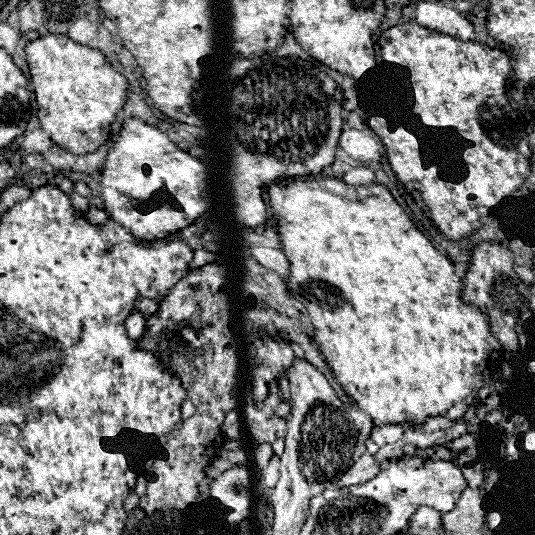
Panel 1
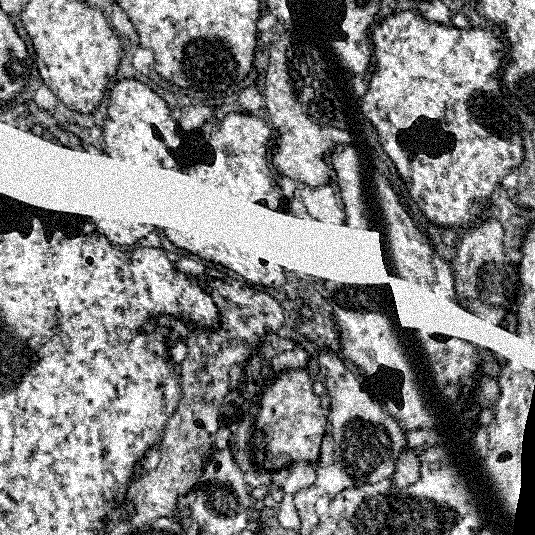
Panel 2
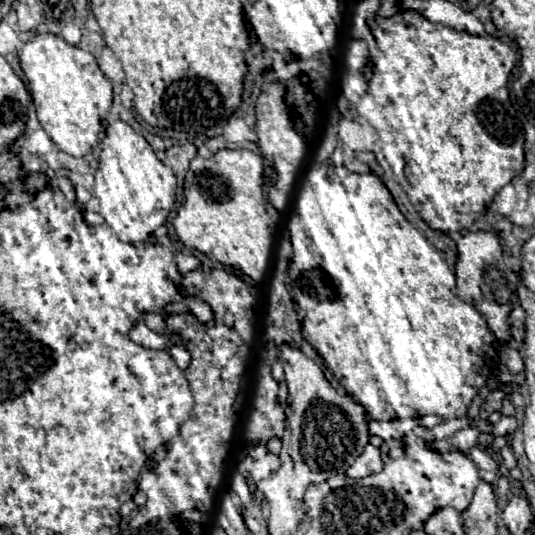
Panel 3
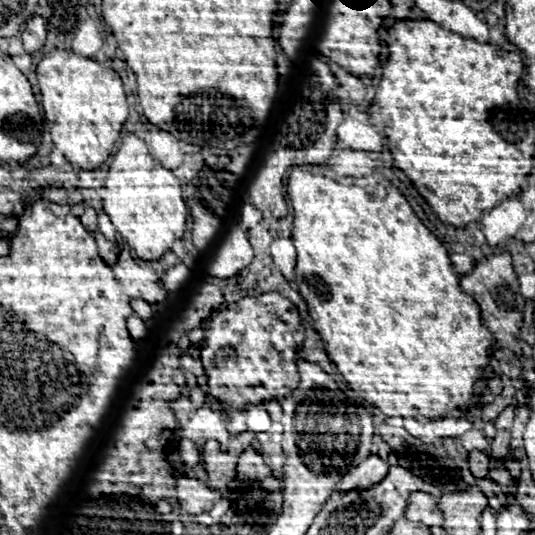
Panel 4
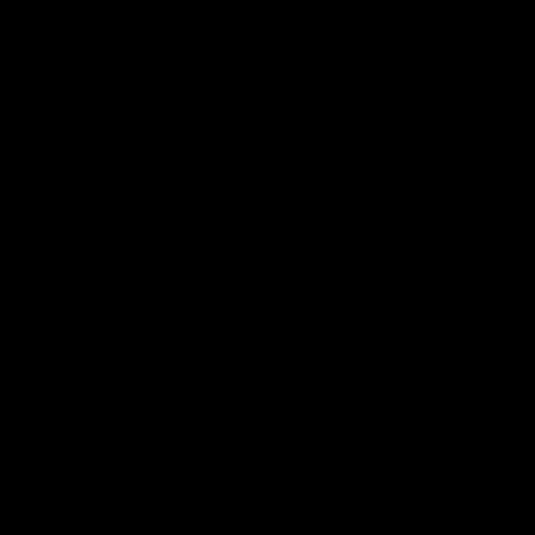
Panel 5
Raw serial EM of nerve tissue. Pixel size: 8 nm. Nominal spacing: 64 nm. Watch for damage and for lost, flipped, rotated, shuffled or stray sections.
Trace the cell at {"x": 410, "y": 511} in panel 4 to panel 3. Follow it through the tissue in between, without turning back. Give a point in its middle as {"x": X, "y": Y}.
{"x": 446, "y": 525}

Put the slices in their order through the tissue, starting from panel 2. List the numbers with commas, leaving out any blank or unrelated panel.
2, 3, 1, 4

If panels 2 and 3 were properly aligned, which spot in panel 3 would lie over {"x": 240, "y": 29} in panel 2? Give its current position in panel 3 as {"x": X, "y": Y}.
{"x": 220, "y": 61}

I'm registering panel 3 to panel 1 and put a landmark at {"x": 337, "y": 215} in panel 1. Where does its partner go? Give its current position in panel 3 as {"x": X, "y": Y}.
{"x": 340, "y": 208}

